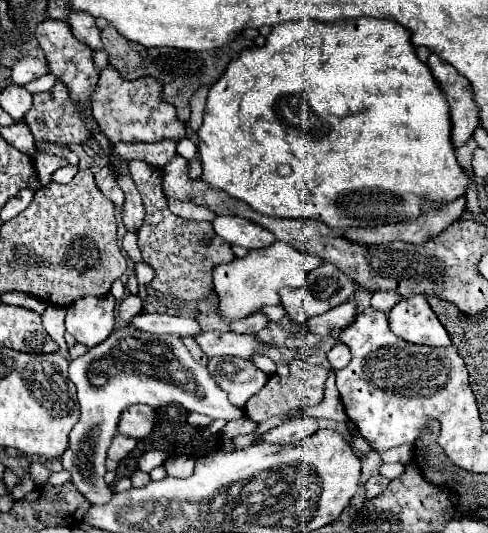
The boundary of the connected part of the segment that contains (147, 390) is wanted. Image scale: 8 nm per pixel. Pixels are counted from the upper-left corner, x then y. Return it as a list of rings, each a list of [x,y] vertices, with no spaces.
[[[115,328],[103,344],[97,344],[87,354],[71,360],[69,380],[77,386],[81,416],[69,434],[69,448],[65,450],[61,464],[71,472],[73,484],[91,504],[111,500],[113,492],[103,480],[105,458],[111,438],[117,434],[119,416],[127,406],[149,404],[163,410],[169,404],[181,404],[187,410],[197,410],[225,422],[243,418],[239,416],[239,408],[235,408],[227,400],[227,394],[213,382],[207,368],[191,358],[181,338],[169,334],[157,336],[137,328]]]

